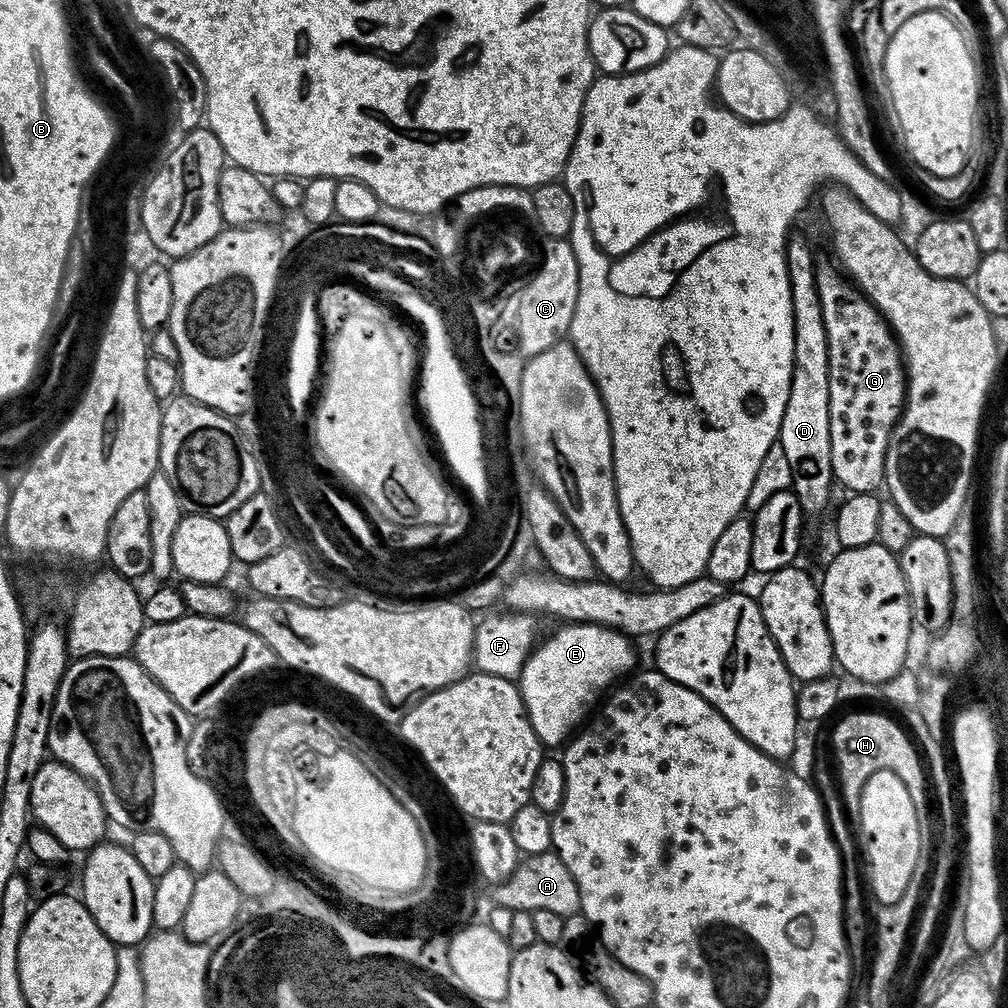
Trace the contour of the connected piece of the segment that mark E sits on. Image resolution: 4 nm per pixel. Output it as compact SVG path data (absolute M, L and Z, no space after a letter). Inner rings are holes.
M565 623L542 644L533 647L518 677L518 687L541 745L563 745L577 731L576 723L587 714L588 707L601 699L600 692L607 693L623 672L633 671L636 652L624 633L600 624Z

